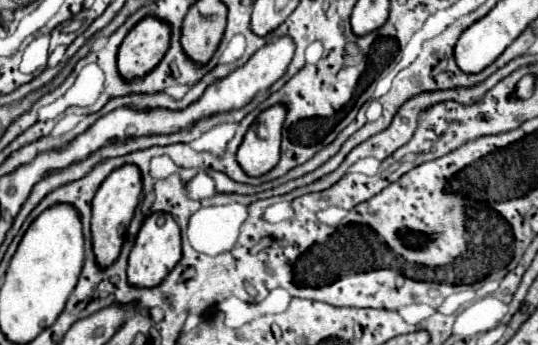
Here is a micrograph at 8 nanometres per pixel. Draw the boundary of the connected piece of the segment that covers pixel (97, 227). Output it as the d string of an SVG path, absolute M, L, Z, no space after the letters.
M123 164L121 168L115 168L99 186L95 198L93 198L93 218L91 218L91 232L93 232L93 252L97 256L99 266L111 266L119 252L121 244L127 232L127 226L135 214L135 208L139 204L143 182L141 182L141 170L135 164Z

